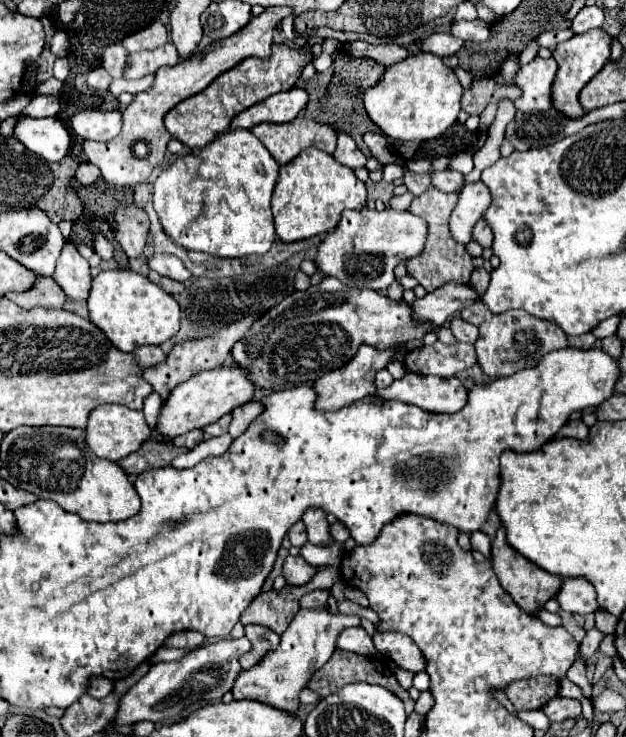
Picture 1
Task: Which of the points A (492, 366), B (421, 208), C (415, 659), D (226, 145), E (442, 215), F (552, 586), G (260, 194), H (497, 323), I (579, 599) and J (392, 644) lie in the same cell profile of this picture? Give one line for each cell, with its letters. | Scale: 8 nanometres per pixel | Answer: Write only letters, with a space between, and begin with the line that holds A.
A H
B E
C J
D G
F
I

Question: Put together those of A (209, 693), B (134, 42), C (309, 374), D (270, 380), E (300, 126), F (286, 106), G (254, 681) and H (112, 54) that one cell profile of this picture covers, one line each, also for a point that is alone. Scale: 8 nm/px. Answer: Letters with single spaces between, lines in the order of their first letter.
A
B
C D
E
F
G
H

